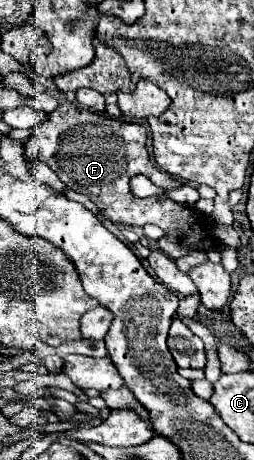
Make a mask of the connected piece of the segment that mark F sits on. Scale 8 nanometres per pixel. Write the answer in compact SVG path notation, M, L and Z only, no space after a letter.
M70 102L60 104L50 116L48 122L38 126L32 138L26 142L26 158L46 162L58 178L72 190L86 194L110 222L124 226L144 226L156 224L166 236L158 240L158 248L172 256L174 260L194 252L218 248L220 242L210 230L210 222L204 214L188 204L178 204L168 198L168 194L158 194L152 198L136 198L130 192L128 180L134 174L148 176L156 186L164 190L176 190L184 182L160 170L146 150L146 128L138 122L124 122L118 118L106 118L106 114L96 114L86 108L74 106Z

